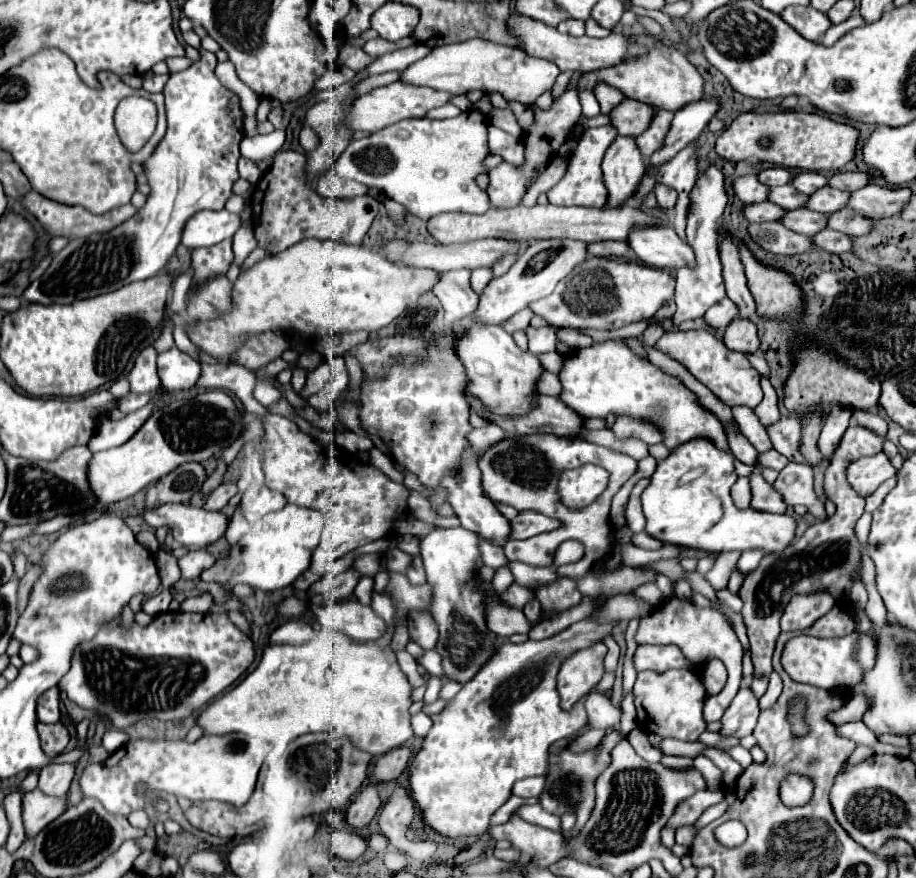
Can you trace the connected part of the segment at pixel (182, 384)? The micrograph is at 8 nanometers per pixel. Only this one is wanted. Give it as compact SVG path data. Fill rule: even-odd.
M174 346L158 356L158 376L164 388L192 388L200 376L200 364Z

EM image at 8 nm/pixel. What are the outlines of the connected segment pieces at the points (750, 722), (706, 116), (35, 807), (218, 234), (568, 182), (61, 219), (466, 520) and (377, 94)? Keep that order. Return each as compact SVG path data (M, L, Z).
M742 688L720 718L722 736L748 736L758 720L758 698L750 688Z
M702 98L694 104L684 106L680 112L676 112L662 148L656 150L648 160L650 166L656 168L656 166L672 160L672 156L676 156L686 144L694 142L698 138L698 134L708 126L710 118L718 112L718 108L720 108L720 104L716 98Z
M40 788L26 792L22 802L22 820L26 828L26 836L36 836L42 828L46 828L52 820L64 814L68 808L68 796L44 796Z
M200 210L184 226L180 244L186 248L212 246L226 238L232 238L238 226L240 226L240 218L236 214L230 214L228 210L220 210L220 212Z
M606 125L584 130L584 134L578 140L578 146L570 154L566 174L562 180L548 190L548 202L556 206L590 206L590 208L604 208L604 200L608 200L608 190L604 188L600 162L609 147L618 135L612 125Z
M30 192L22 198L22 204L42 222L42 226L52 236L66 236L66 238L82 238L90 236L92 232L108 232L136 214L132 204L124 204L124 208L116 208L106 214L90 214L80 206L64 206L52 202L38 192Z
M468 450L468 456L464 456L464 472L460 472L458 478L446 478L442 482L442 486L448 490L448 504L452 504L462 528L476 532L480 538L494 542L494 546L504 546L508 542L508 532L512 532L510 528L510 520L504 518L498 508L494 506L492 500L488 500L482 494L482 486L480 486L480 470L476 464L476 456Z
M402 80L392 82L384 88L376 88L364 96L360 96L354 104L352 104L352 112L346 116L346 124L352 130L368 130L368 132L378 132L394 122L400 122L404 118L422 118L428 114L428 110L438 108L448 104L452 98L450 92L438 92L432 88L424 88L424 86L414 86L414 84L404 84Z

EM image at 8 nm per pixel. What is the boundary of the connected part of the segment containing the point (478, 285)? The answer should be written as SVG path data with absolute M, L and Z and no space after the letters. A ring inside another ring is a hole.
M478 268L478 270L472 270L472 288L480 294L482 288L490 282L492 278L492 268Z

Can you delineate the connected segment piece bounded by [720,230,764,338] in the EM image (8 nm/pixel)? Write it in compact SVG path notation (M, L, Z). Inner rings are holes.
M720 230L720 260L724 266L724 282L726 282L726 292L728 298L738 306L738 318L752 320L758 326L758 336L762 338L764 328L760 322L760 316L756 316L756 302L752 300L752 292L748 290L746 284L746 274L744 266L738 256L738 248L730 234Z

